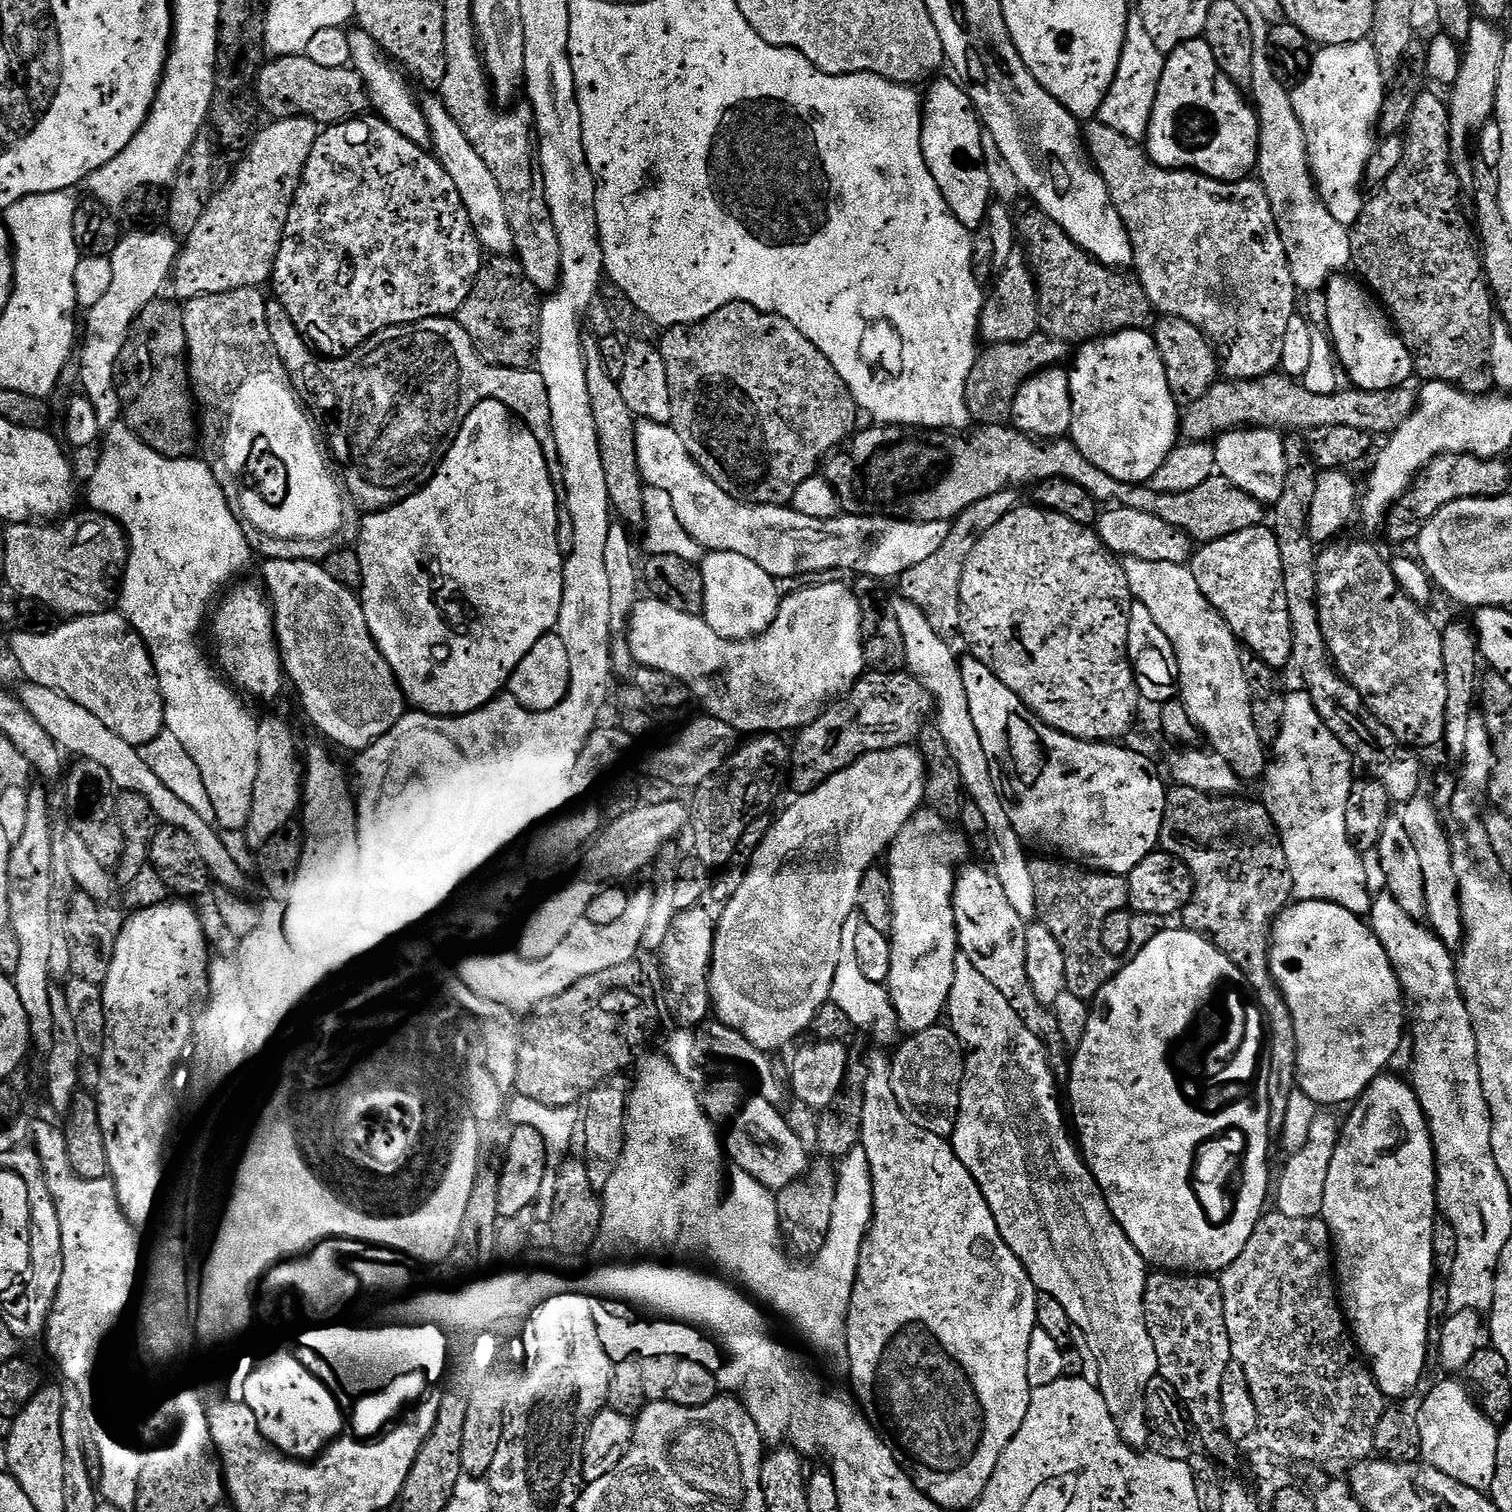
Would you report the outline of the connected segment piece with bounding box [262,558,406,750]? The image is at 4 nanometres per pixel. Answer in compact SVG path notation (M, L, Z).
M312 558L311 560L266 561L264 564L264 584L262 583L262 588L266 593L266 599L270 605L283 671L286 673L291 687L292 684L296 687L296 692L300 695L300 704L304 707L304 712L308 715L309 722L325 736L325 738L323 737L325 741L333 740L334 743L341 744L344 748L356 748L355 750L367 748L376 737L381 736L383 732L387 732L390 725L401 716L405 711L406 701L404 693L401 692L396 679L388 668L388 663L382 658L382 654L378 650L378 646L374 642L374 638L366 626L366 614L362 610L357 593L351 588L334 582L334 578L330 578L330 574L326 574L323 563L317 562Z

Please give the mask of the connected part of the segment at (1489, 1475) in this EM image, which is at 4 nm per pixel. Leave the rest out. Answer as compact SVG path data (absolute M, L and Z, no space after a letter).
M1444 1378L1428 1392L1420 1412L1415 1413L1418 1434L1422 1434L1423 1463L1437 1467L1444 1474L1459 1477L1464 1484L1491 1489L1498 1458L1500 1434L1497 1425L1484 1417L1463 1383L1456 1378Z

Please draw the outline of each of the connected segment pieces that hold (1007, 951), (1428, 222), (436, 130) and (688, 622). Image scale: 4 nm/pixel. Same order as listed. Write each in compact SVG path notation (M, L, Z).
M969 863L959 869L952 895L952 909L956 914L956 932L960 935L960 952L963 959L972 963L974 970L986 978L998 989L998 994L1014 1006L1014 1014L1026 1022L1026 1026L1039 1040L1044 1041L1049 1049L1061 1047L1062 1041L1058 1030L1058 1018L1049 1005L1034 998L1030 978L1026 972L1026 934L1028 924L1010 906L1002 882L998 882L996 873L987 867Z
M1417 91L1403 138L1402 160L1384 183L1372 192L1373 196L1365 199L1362 214L1349 231L1351 267L1360 271L1359 279L1382 305L1415 357L1415 367L1424 371L1425 381L1441 380L1466 392L1484 394L1490 388L1489 377L1476 375L1488 368L1494 305L1487 279L1482 275L1482 261L1474 243L1470 216L1464 213L1464 204L1460 201L1462 181L1453 164L1450 114L1445 97Z
M432 94L425 96L428 97L422 100L422 107L428 123L431 151L454 181L481 249L492 256L512 256L516 250L514 230L510 230L510 218L506 218L506 201L502 199L502 190L498 190L498 182L494 182L494 174L490 174L490 169L486 162L482 162L478 150L470 146L466 134L462 134L462 126L458 126L458 122L450 118L443 100Z
M816 584L813 588L800 588L797 592L792 592L783 597L780 602L780 609L774 618L774 622L761 636L754 636L750 640L727 640L726 638L718 638L718 634L714 634L714 630L710 630L710 626L706 623L703 615L695 616L694 614L686 614L682 610L674 610L674 606L670 606L665 600L657 600L655 598L637 599L635 606L632 608L632 614L628 617L628 626L626 629L626 639L630 650L632 651L632 659L637 665L654 668L656 670L666 670L666 674L674 674L674 678L678 678L687 686L689 693L693 697L700 699L700 704L705 713L714 718L718 718L722 722L726 722L732 728L735 728L740 734L785 734L793 728L799 730L806 724L812 723L820 717L820 713L833 703L841 694L848 691L866 671L864 663L864 639L862 638L862 618L860 617L860 603L856 597L855 591L851 587L848 588L844 584Z

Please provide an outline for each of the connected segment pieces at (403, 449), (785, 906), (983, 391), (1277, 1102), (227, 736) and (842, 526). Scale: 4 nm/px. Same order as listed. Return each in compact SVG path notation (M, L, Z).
M275 298L269 299L266 306L266 326L270 326L270 342L274 342L279 367L288 371L287 383L313 413L316 411L320 415L328 431L331 459L336 459L344 471L343 487L350 500L352 495L353 502L364 508L365 513L381 512L383 508L390 508L423 488L452 447L472 407L481 400L501 400L503 404L510 405L511 411L524 421L542 446L556 501L562 505L558 510L558 546L565 554L570 551L574 542L574 526L570 522L570 510L564 506L566 482L562 474L562 458L558 458L558 442L554 442L550 394L546 394L546 382L542 382L540 371L500 368L496 364L484 363L476 355L470 334L466 334L456 318L419 320L387 328L339 358L325 358L313 351L298 326L290 322L290 314L286 314Z
M905 746L891 748L881 752L871 752L855 760L849 768L835 772L826 783L818 785L810 792L797 795L796 801L777 818L772 829L756 844L756 852L752 856L752 863L748 865L748 873L744 876L742 886L738 886L738 894L724 905L716 925L716 941L712 955L712 973L708 975L708 994L714 1016L719 1023L738 1030L754 1046L769 1054L775 1053L775 1048L784 1048L795 1036L807 1033L812 1027L812 1019L818 1014L823 1004L829 1003L834 986L834 974L838 970L838 962L842 958L842 934L846 922L857 911L858 890L862 886L864 876L877 863L876 860L887 853L892 839L906 826L906 822L916 812L921 811L924 799L924 760L915 747Z
M1043 334L1031 336L1020 342L985 347L977 355L976 365L974 370L970 370L966 386L969 417L980 426L1005 423L1012 415L1014 398L1022 385L1032 376L1037 376L1043 368L1063 365L1069 359L1068 352L1070 356L1070 346L1066 341Z
M1172 786L1164 798L1164 817L1160 831L1159 847L1176 856L1187 866L1196 889L1182 913L1183 927L1189 932L1205 936L1246 978L1248 988L1257 1008L1266 1021L1266 1068L1268 1064L1268 1101L1270 1102L1270 1125L1280 1130L1286 1122L1286 1110L1290 1106L1290 1094L1297 1091L1296 1067L1298 1066L1298 1042L1294 1034L1294 1020L1286 1006L1286 1000L1276 980L1272 977L1272 925L1277 916L1293 899L1292 875L1286 862L1286 850L1280 841L1278 830L1264 808L1263 803L1252 800L1235 800L1232 794L1213 794Z
M123 422L107 429L103 444L100 461L88 484L88 500L95 511L117 520L128 536L128 561L118 589L118 611L148 647L164 699L165 729L174 734L186 754L194 758L194 766L198 766L202 782L206 782L206 794L210 794L215 823L224 830L243 829L252 812L260 726L257 717L252 717L251 710L240 701L241 693L200 657L196 635L208 612L208 603L216 595L219 597L247 566L252 556L248 549L249 533L241 517L232 513L228 496L216 481L210 465L197 458L169 460L143 444Z
M637 419L636 421L636 453L638 454L638 470L647 487L658 487L670 494L674 504L675 520L682 522L682 530L694 538L701 548L708 552L729 552L742 554L742 558L750 558L757 566L762 566L766 574L785 582L791 576L812 576L815 572L832 572L841 568L844 572L852 572L856 576L873 576L875 580L887 582L891 578L899 578L910 566L918 566L918 562L930 558L936 553L938 546L946 542L949 521L914 522L913 520L893 520L882 516L849 516L841 514L832 520L806 518L806 514L798 514L791 506L778 504L744 504L741 500L730 498L722 486L715 484L690 458L690 450L686 450L686 442L674 431L671 424L659 424L653 420Z

